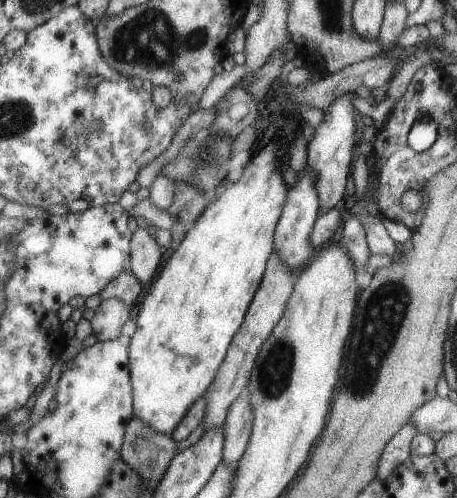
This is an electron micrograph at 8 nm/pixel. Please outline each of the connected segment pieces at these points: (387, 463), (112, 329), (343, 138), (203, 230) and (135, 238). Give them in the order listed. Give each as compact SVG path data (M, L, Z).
M407 422L397 431L397 434L394 434L386 442L377 461L375 473L377 479L384 479L389 476L393 469L409 456L409 443L416 434L412 422Z
M116 298L101 299L90 320L92 334L98 341L108 341L119 336L121 326L129 318L128 306Z
M351 93L339 95L324 111L323 122L314 130L307 143L306 164L315 173L314 187L318 196L319 215L331 210L345 192L353 144L355 144L355 109L352 105Z
M275 141L268 142L253 157L251 157L242 167L241 176L233 182L228 182L219 197L191 224L191 228L186 232L183 240L171 254L169 260L163 265L157 279L150 283L150 289L141 300L133 335L128 340L128 371L130 376L131 394L132 394L132 416L140 418L145 424L154 428L157 432L169 435L177 426L177 423L184 417L185 411L191 406L191 403L209 386L219 363L223 360L227 347L233 338L235 332L243 322L245 311L253 298L254 292L262 279L267 259L273 251L273 235L277 219L281 214L282 205L286 199L288 186L283 181L282 168L278 169L280 162L279 147Z
M138 227L130 236L129 246L128 270L142 285L147 284L153 278L161 258L155 239Z

